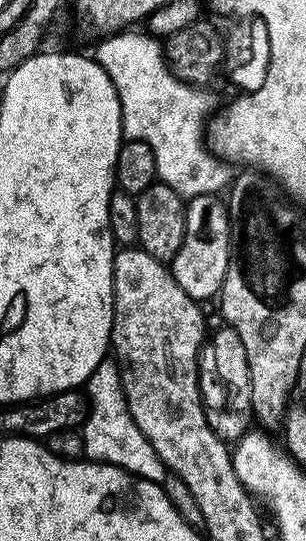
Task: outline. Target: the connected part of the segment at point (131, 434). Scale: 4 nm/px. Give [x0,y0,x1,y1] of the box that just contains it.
[84,359,166,483]

